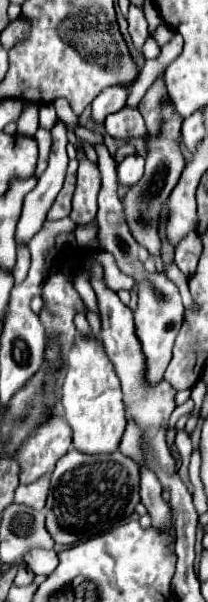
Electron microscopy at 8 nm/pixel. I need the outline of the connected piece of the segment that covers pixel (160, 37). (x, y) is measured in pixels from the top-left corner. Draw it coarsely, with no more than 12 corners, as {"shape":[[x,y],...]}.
{"shape":[[165,22],[151,32],[159,46],[167,44],[173,36]]}

